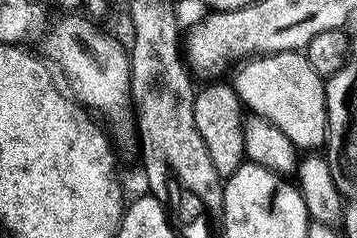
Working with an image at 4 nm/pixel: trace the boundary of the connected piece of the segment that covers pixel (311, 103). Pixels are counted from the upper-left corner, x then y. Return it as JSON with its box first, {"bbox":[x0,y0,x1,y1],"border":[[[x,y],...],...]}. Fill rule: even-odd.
{"bbox":[237,53,327,150],"border":[[[275,53],[272,57],[263,56],[267,55],[259,55],[248,60],[251,62],[239,73],[237,87],[241,92],[243,103],[252,114],[264,117],[281,126],[298,150],[318,150],[315,148],[318,145],[322,146],[327,140],[327,91],[324,78],[304,54],[304,58],[299,53]]]}

